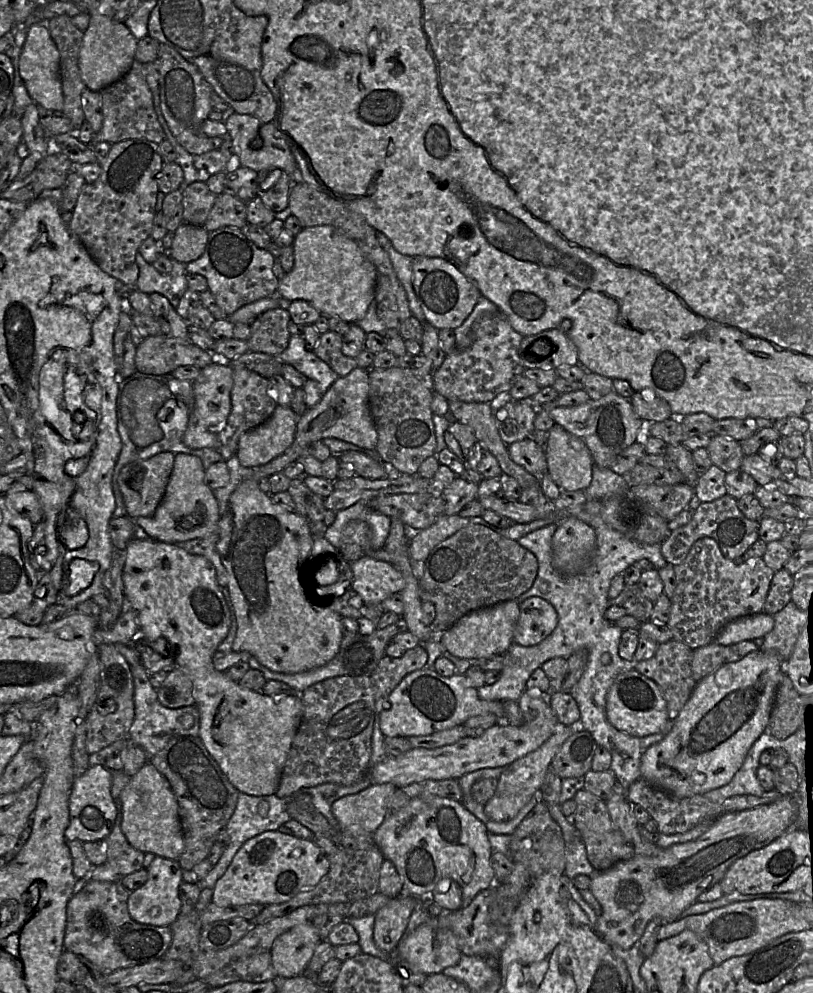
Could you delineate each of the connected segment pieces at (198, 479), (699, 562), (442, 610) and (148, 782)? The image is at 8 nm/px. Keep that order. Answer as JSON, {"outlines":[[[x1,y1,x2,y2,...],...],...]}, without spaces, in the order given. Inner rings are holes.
{"outlines":[[[178,453,164,497,151,516,139,516,135,523,152,539,166,543,184,542,218,534,221,514,213,490,204,482,205,468,202,460,191,454]],[[709,537,697,540,685,560,674,566,677,586,671,600,671,611,667,622,673,640,682,642,693,650,714,641,718,633,729,622,763,611,774,570,769,568,762,557,750,558,743,564,736,564,726,558,718,543]],[[470,524,460,529,431,551,424,563,424,574,418,581,421,600,433,603,436,609,436,616,432,623,434,635,439,636,471,611,506,600,516,600,531,588,537,572,536,556,516,540,506,538,480,524]],[[148,761,130,777,120,798,123,812,121,829,128,842,143,853,178,860,184,851,185,841,178,802,165,776]]]}

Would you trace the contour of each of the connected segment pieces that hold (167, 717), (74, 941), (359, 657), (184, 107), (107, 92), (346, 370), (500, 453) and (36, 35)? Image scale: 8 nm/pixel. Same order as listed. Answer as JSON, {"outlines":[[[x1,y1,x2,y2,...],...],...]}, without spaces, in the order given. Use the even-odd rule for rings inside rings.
{"outlines":[[[142,664,132,665,130,670,134,682,135,717,130,728,129,741,140,746,145,751,148,760,162,750,175,736,199,736,200,714,195,705,174,709,163,706,158,700,156,689,150,684,148,671,144,666],[184,713,189,713,194,718,194,724,191,728,184,728,179,721,179,717]],[[86,879,82,889,67,904,64,949,85,957,102,973,163,958,173,939,172,929,134,921,127,906,130,892,121,881]],[[399,620,372,634,357,634,354,643,344,651,343,663,349,676,371,676,380,660,386,655,386,647,395,635,408,631,406,621]],[[162,43,154,64,159,73,161,112,179,144,193,156,219,150,224,138,205,136,200,129,203,121,208,119,209,113,214,109,211,102,214,91,197,66]],[[135,60,130,70,121,79,101,90,100,94,103,125,101,130,94,134,91,144,102,141,114,144,128,139,147,139,149,141,155,142,156,144,159,144,164,139,166,139,165,133,154,110,153,96,146,81,145,68,143,63]],[[328,331,320,335,314,354,324,361,340,377,348,375,358,367,355,358,348,357,342,352,343,336,337,332]],[[449,401,449,408,456,421,472,428,477,442,494,455,505,475,516,479,522,488,540,484,540,477,535,477,511,460,508,445,502,441,496,427,490,403]],[[35,23,28,27,27,38,19,59,19,69,28,94,38,106,62,111,64,97,60,74,60,54,46,23]]]}

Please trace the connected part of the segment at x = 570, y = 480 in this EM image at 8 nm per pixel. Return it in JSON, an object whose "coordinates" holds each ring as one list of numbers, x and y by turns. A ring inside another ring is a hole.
{"coordinates":[[556,423,544,446,547,473,561,491,585,490,592,480,593,458,584,442]]}

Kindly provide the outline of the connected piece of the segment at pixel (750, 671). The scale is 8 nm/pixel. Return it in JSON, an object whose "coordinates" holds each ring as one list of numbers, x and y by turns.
{"coordinates":[[757,651,742,659,724,664,704,677,695,686,670,732,642,755,641,778,676,798,686,798,720,788,728,784,759,736,766,731,774,698,784,675,784,661,774,652]]}

